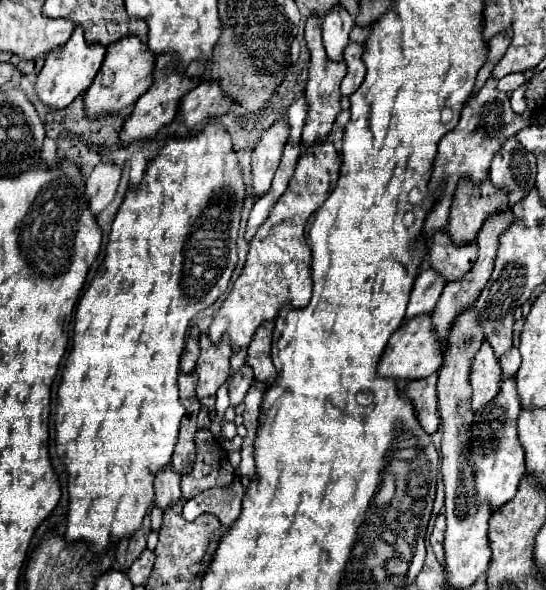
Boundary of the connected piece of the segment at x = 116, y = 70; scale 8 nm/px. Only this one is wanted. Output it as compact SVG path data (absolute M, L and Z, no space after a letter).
M127 34L121 40L107 46L107 54L101 70L97 72L93 84L85 92L85 110L89 116L101 116L105 112L123 112L133 106L141 94L153 84L155 54L149 52L147 44L139 36Z

